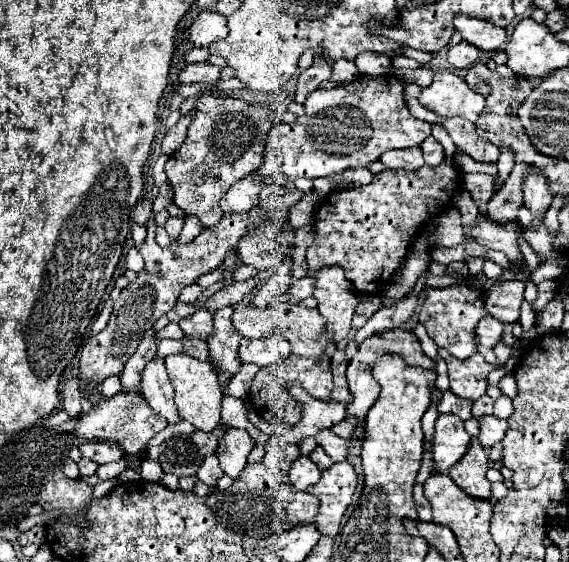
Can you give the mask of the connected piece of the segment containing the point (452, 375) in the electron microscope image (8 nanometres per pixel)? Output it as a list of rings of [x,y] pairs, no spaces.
[[[439,349],[439,355],[447,361],[451,391],[457,397],[477,401],[481,395],[485,395],[485,389],[487,389],[485,379],[489,371],[495,369],[495,365],[485,363],[485,359],[481,359],[479,353],[475,353],[469,359],[457,359],[449,355],[449,351]]]

